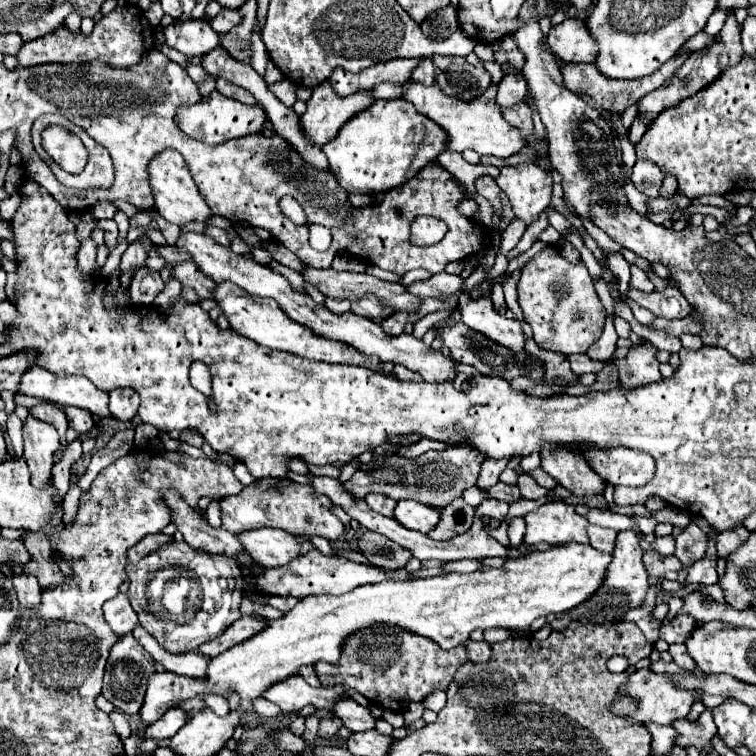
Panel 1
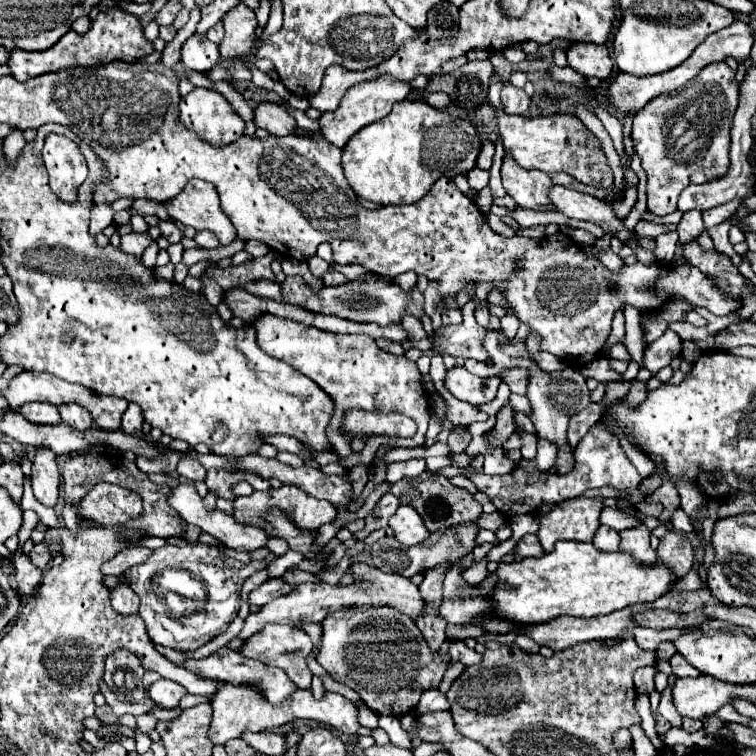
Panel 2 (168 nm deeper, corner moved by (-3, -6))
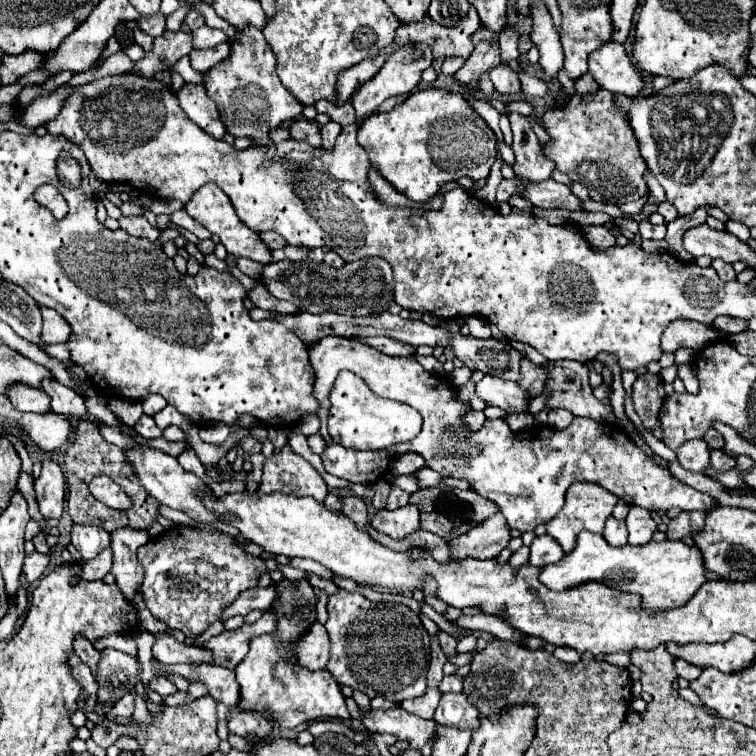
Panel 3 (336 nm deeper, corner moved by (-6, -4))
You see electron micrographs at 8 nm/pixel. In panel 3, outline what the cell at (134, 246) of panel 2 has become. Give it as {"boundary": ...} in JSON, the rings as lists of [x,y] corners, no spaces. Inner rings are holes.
{"boundary":[[[121,217],[119,223],[121,223],[121,229],[125,229],[129,235],[147,237],[151,241],[157,241],[159,239],[159,233],[161,233],[145,217]]]}

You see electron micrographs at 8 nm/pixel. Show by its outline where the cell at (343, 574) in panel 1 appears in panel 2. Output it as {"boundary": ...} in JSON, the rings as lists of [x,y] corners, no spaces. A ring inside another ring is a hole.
{"boundary":[[[272,577],[272,579],[268,579],[266,583],[262,583],[258,589],[254,589],[250,593],[250,603],[262,607],[262,605],[270,603],[272,599],[278,599],[282,595],[290,595],[294,589],[296,587],[290,585],[288,581],[284,581],[282,577]]]}

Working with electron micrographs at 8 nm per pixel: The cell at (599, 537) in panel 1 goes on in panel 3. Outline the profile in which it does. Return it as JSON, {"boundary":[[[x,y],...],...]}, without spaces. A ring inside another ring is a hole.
{"boundary":[[[609,517],[607,525],[605,525],[605,531],[603,531],[603,537],[613,547],[627,545],[627,527],[625,527],[625,521],[617,521],[615,517]]]}

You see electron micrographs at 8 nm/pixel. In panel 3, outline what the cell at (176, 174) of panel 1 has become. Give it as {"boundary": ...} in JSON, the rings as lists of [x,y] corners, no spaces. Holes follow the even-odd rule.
{"boundary":[[[203,185],[193,195],[193,199],[185,205],[185,211],[193,219],[197,219],[203,227],[207,227],[213,235],[217,235],[221,239],[221,243],[227,247],[227,253],[231,253],[235,257],[247,257],[247,259],[263,263],[263,265],[271,263],[271,249],[261,241],[257,231],[251,231],[247,225],[243,225],[237,219],[237,213],[235,213],[229,197],[225,197],[225,193],[221,193],[221,189],[217,189],[217,185]]]}

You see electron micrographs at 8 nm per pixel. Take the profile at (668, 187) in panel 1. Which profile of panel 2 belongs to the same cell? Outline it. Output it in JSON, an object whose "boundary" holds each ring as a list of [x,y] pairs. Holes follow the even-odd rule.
{"boundary":[[[710,63],[678,93],[662,93],[634,115],[632,141],[648,175],[648,211],[668,215],[676,211],[682,189],[692,183],[720,179],[730,165],[730,119],[738,105],[736,73],[726,63]],[[696,103],[696,121],[666,123],[670,117],[682,115]]]}

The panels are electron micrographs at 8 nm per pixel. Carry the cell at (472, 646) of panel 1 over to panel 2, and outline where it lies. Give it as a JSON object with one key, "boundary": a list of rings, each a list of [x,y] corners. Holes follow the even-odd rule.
{"boundary":[[[462,641],[462,643],[454,643],[454,647],[450,647],[450,657],[454,659],[454,661],[460,661],[462,665],[478,665],[478,663],[482,663],[482,655],[480,653],[476,653],[474,649],[470,649],[470,647],[466,647],[466,643]]]}

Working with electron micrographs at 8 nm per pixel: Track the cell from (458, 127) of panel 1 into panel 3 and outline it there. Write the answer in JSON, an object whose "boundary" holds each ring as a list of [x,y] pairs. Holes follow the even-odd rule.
{"boundary":[[[599,89],[587,97],[575,95],[565,107],[547,111],[543,123],[545,131],[553,137],[553,141],[543,147],[545,155],[555,161],[559,171],[585,185],[593,201],[621,207],[627,201],[649,195],[649,187],[643,179],[647,165],[639,153],[637,137],[623,109],[615,103],[613,93]]]}

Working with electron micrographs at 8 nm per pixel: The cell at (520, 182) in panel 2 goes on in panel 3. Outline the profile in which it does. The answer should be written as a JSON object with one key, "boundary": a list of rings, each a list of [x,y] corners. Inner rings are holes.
{"boundary":[[[507,113],[509,123],[513,129],[513,153],[517,157],[513,171],[523,181],[545,181],[551,177],[551,171],[555,169],[553,161],[545,157],[543,147],[537,139],[537,135],[531,129],[529,117],[519,113]]]}

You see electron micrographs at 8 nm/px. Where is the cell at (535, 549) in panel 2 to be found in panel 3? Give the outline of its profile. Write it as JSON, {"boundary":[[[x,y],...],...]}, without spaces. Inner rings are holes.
{"boundary":[[[541,535],[541,537],[537,537],[537,539],[533,541],[533,545],[531,545],[529,563],[531,563],[531,565],[537,565],[537,567],[543,567],[543,565],[561,561],[561,557],[565,557],[563,547],[561,547],[553,537]]]}

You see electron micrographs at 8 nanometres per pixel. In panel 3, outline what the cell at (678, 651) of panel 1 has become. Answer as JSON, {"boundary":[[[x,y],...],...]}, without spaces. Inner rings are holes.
{"boundary":[[[675,659],[675,671],[679,677],[687,679],[687,681],[695,681],[699,675],[701,675],[701,669],[699,667],[693,667],[681,659]]]}

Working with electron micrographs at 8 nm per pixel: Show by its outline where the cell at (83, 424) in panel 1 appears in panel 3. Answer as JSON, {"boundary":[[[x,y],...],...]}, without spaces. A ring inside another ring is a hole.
{"boundary":[[[53,377],[43,379],[41,389],[51,397],[51,409],[55,413],[69,415],[69,417],[75,417],[75,419],[81,419],[87,413],[83,397],[79,393],[75,393],[73,389],[61,385],[57,379],[53,379]]]}

